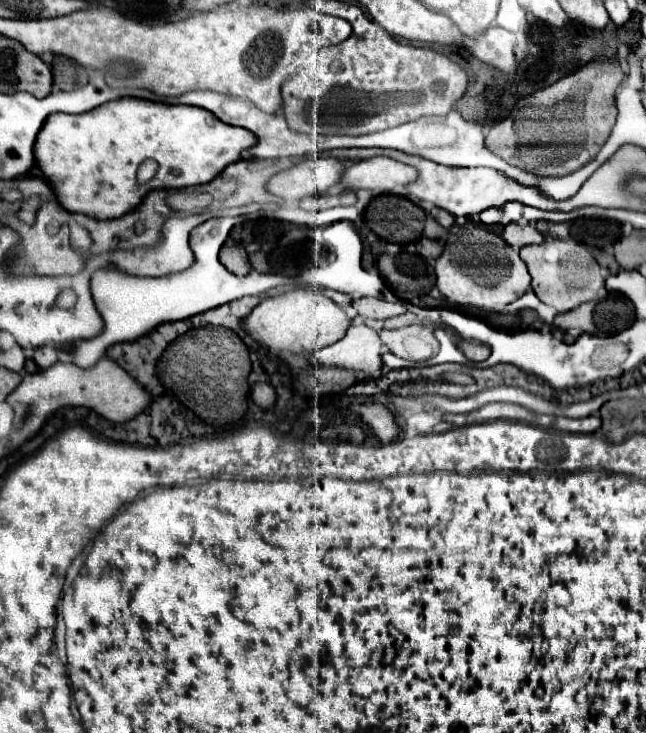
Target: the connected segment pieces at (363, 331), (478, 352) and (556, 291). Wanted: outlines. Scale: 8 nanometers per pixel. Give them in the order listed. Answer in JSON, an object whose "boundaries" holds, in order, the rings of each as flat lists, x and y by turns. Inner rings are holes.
{"boundaries":[[[361,324,351,326,339,342,333,346,327,346,313,354,311,362,315,366,335,366,335,368,347,368,357,374,357,380,377,380,381,378,381,338,379,334]],[[461,340,461,342,459,342,459,348,461,348,461,352,463,352,471,362,483,362,483,360,489,356,489,346,485,346,485,344]],[[547,236,545,242,539,246,521,248,521,258,533,278,531,288,537,298,547,306,553,306,559,314,569,312,583,302,597,300,599,288,605,286,601,266,593,258,593,252,583,244,577,244,575,240,555,240]]]}

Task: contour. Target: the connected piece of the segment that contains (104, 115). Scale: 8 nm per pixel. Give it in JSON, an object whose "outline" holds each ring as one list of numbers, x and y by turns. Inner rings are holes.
{"outline":[[119,98,93,112,49,116,35,140,35,162,67,212,109,220,135,210,151,190,211,182,251,146,251,132,221,124,203,108],[147,158,157,160,159,168,147,184,137,186,137,168]]}

